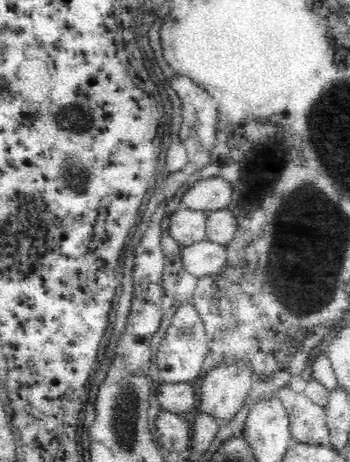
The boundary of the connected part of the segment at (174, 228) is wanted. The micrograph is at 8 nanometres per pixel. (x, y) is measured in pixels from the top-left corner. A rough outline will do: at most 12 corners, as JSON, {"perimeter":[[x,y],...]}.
{"perimeter":[[182,204],[170,216],[169,235],[180,247],[205,240],[208,212]]}

